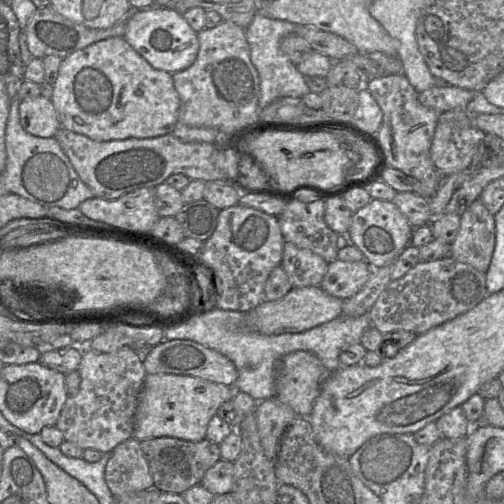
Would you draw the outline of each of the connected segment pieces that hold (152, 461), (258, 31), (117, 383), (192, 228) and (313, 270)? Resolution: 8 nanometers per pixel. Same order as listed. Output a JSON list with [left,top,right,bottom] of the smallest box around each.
[[140,437,221,494],[245,14,310,109],[55,346,147,453],[174,199,220,241],[280,241,328,288]]

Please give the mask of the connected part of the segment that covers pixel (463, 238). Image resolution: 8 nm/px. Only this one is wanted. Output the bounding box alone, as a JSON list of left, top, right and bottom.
[450,198,495,273]

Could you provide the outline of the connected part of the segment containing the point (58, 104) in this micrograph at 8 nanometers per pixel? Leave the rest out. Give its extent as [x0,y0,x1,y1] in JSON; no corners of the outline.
[52,37,180,141]

